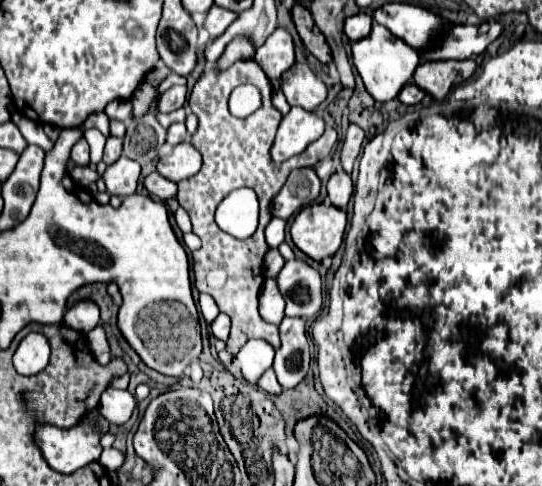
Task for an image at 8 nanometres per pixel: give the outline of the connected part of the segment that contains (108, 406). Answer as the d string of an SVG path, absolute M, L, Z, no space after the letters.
M107 390L101 396L99 412L111 422L111 424L125 424L135 408L133 394L129 390Z

